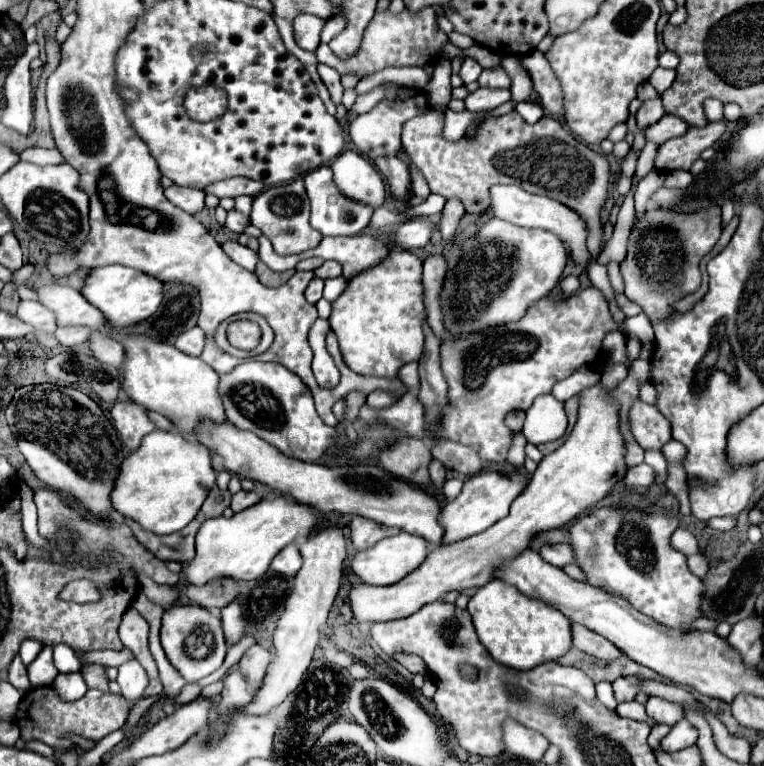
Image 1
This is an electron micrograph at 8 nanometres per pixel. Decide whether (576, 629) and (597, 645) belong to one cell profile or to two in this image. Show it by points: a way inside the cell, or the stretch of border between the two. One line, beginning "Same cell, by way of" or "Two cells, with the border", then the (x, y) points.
Same cell, by way of (585, 641)

